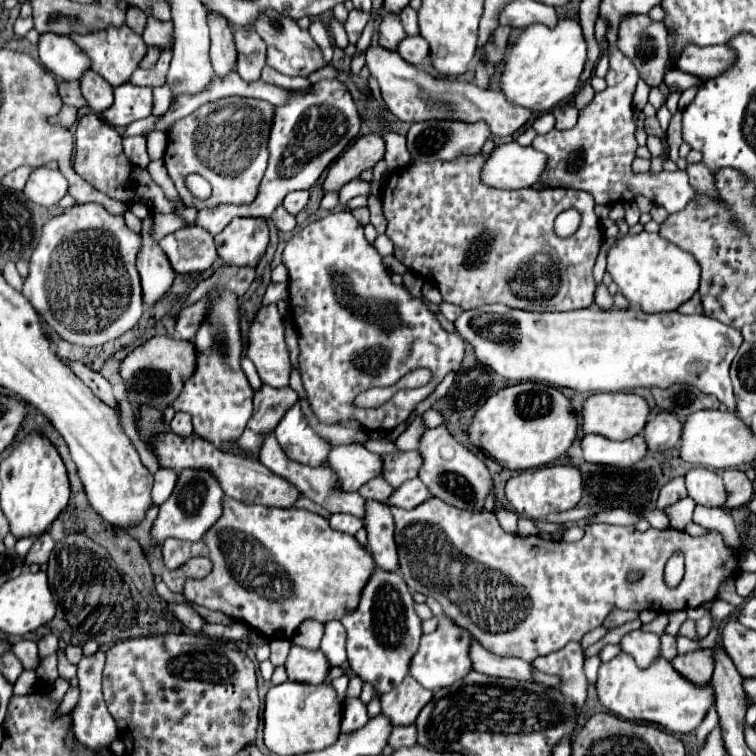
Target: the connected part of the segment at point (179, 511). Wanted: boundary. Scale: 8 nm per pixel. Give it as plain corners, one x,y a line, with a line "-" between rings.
184,470
178,476
178,484
172,492
172,496
160,506
160,514
154,520
152,526
152,542
154,546
162,546
166,538
178,538
178,540
200,540
220,518
222,514
222,488
218,488
218,482
208,472
198,470

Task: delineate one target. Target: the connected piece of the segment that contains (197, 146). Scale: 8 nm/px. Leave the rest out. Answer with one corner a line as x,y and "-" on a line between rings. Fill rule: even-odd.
222,98
216,104
204,104
190,116
178,120
170,130
170,140
164,154
164,164
170,178
186,206
198,210
212,208
218,204
250,204
258,194
258,184
264,176
268,164
268,136
270,118
274,116
274,106
256,98
-
188,174
204,176
212,186
212,196
208,200
198,200
186,188
184,178

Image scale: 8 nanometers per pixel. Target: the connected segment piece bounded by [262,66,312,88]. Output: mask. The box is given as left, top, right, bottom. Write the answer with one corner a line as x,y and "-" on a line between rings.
270,66
262,68
262,80
268,82
268,84
274,84
274,86
280,86
280,88
312,86
312,82
308,78
304,78
304,76
286,76
286,74
280,74
278,70
270,68

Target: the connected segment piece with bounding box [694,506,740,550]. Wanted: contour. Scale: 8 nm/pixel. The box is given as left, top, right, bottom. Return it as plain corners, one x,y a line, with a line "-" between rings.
696,506
694,510
694,522
704,526
704,528
712,528
722,532
726,544
730,546
730,550
736,550
740,544
738,538
738,530
734,524
734,518
728,516
724,510
720,508
706,508
706,506

